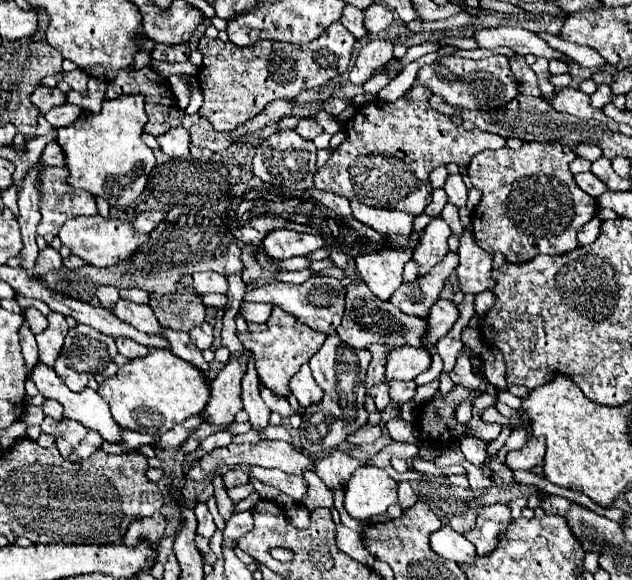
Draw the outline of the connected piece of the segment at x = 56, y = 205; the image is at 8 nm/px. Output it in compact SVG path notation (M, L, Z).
M43 167L39 181L39 235L57 235L65 221L83 215L97 215L95 197L87 191L75 191L71 185L67 185L67 167Z

